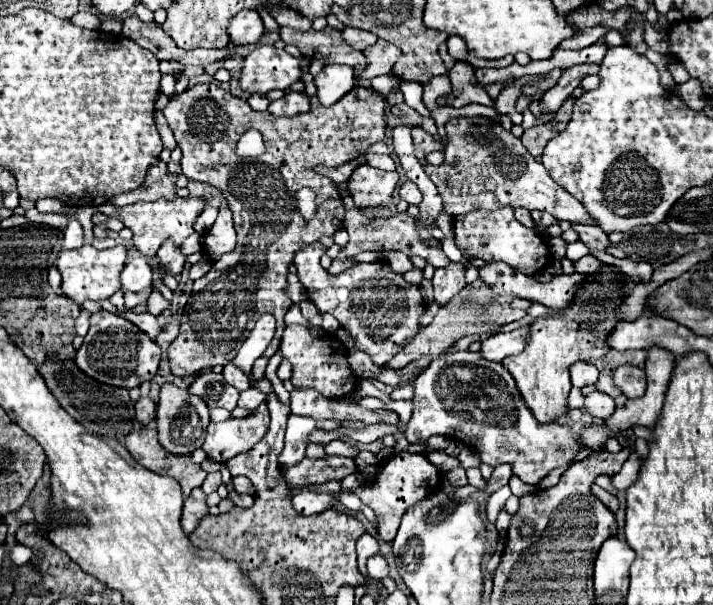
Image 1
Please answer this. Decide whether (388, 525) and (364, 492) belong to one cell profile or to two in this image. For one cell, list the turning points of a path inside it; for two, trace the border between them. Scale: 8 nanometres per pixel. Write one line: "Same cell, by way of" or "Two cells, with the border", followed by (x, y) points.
Same cell, by way of (383, 506)

